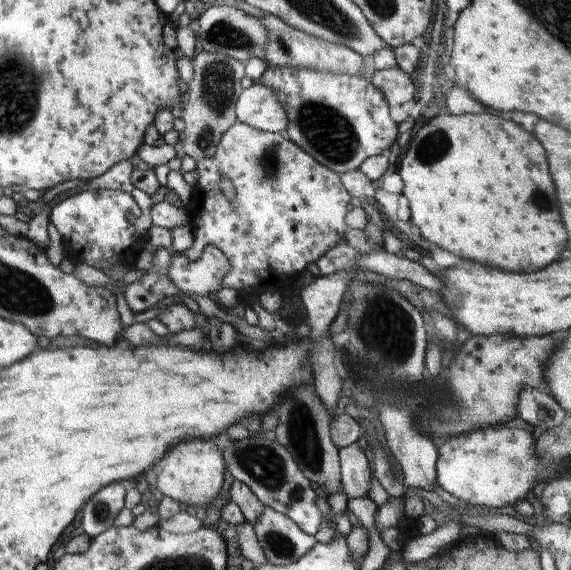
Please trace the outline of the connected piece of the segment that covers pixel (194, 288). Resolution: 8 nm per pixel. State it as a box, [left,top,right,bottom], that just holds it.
[169,245,230,297]

